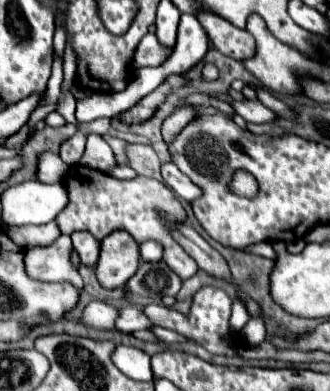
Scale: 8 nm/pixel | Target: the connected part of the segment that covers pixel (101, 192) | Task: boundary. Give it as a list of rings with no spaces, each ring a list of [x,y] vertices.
[[[70,166],[64,182],[68,192],[66,208],[56,216],[56,224],[62,234],[90,232],[100,242],[114,230],[126,230],[138,244],[146,240],[162,242],[164,262],[182,278],[188,280],[196,274],[196,262],[174,242],[172,230],[178,224],[186,224],[186,212],[178,196],[162,182],[146,176],[136,176],[132,180],[118,180],[106,172],[88,166]]]

